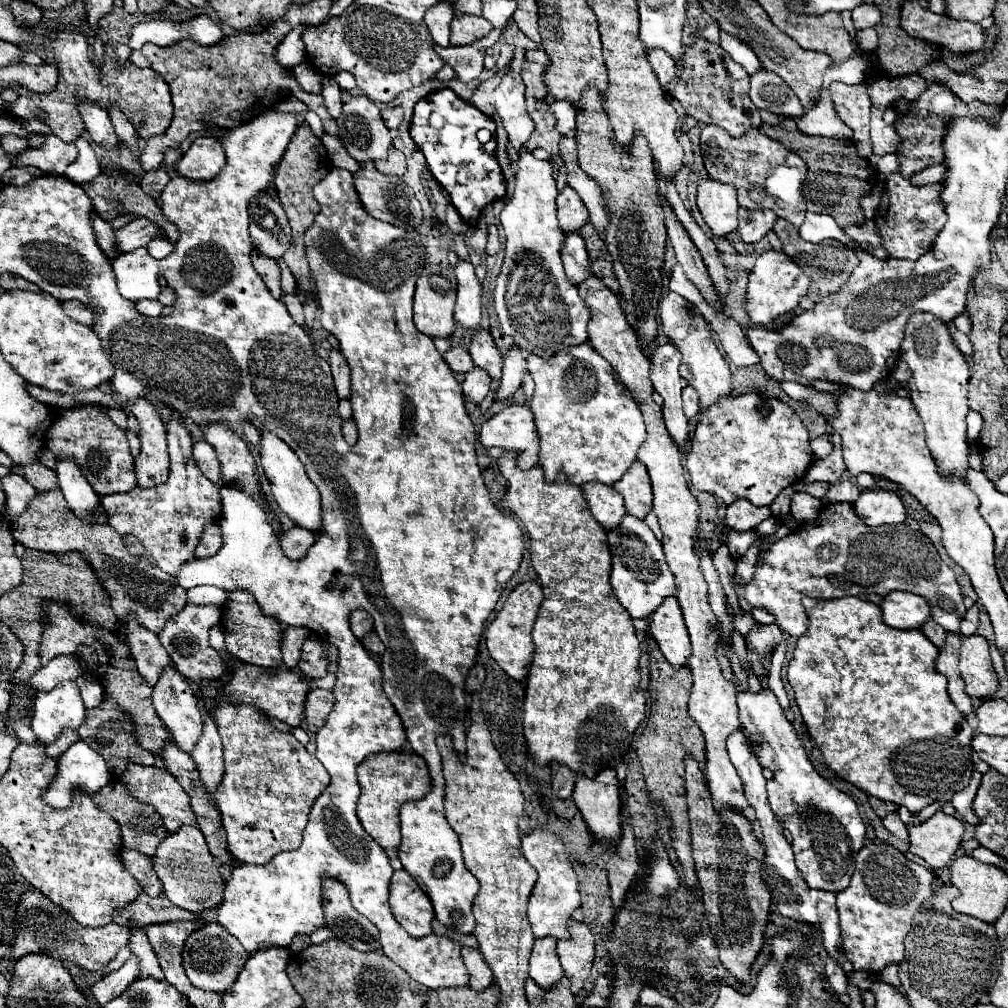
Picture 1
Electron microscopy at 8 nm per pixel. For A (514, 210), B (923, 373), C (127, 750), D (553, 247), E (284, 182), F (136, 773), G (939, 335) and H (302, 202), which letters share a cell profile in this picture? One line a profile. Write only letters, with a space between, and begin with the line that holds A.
A D
B G
C
E H
F

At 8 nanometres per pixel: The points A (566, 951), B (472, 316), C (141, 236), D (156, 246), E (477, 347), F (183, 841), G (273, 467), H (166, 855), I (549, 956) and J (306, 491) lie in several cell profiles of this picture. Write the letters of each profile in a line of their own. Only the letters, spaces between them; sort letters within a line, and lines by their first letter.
A
B
C
D
E
F H
G J
I

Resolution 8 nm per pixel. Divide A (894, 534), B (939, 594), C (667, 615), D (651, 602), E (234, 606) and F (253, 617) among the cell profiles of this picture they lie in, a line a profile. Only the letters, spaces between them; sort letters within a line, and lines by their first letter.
A B
C
D
E F

